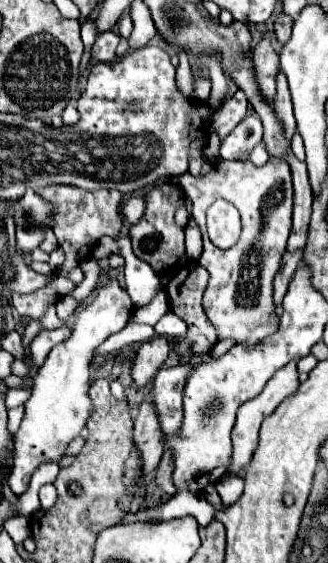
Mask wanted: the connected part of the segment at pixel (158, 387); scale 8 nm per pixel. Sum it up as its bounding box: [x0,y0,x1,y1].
[151,363,191,433]

